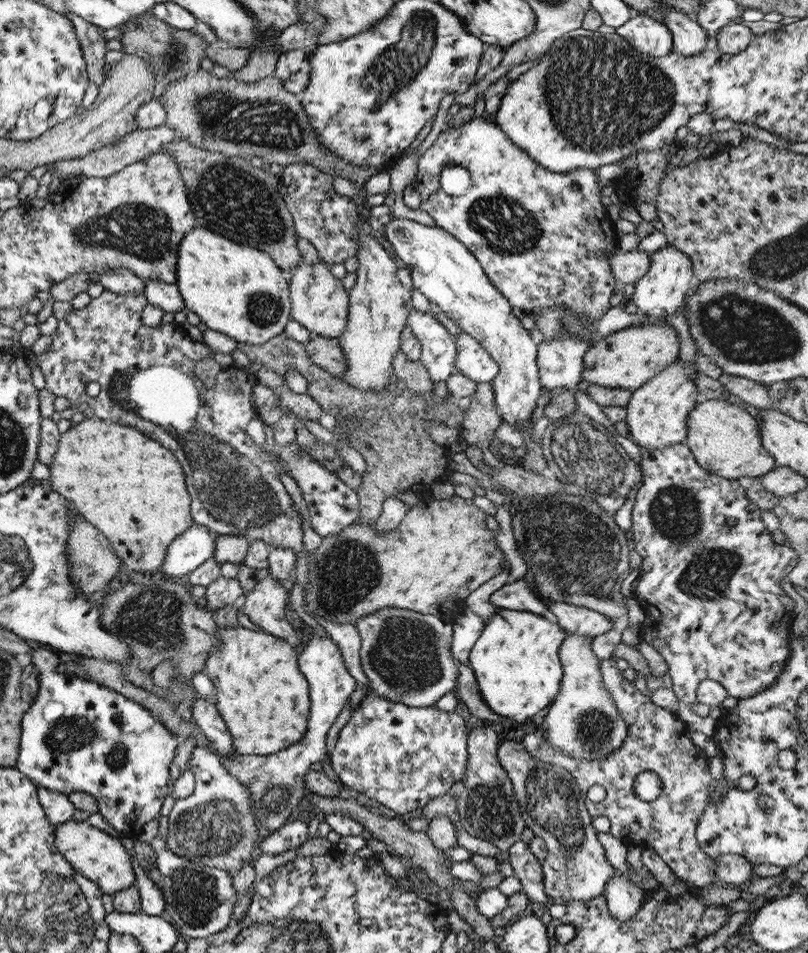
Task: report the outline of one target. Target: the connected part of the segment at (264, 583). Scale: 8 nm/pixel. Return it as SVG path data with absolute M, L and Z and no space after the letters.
M271 575L255 583L253 589L244 594L245 601L241 606L241 612L259 628L265 632L295 640L299 632L293 629L285 619L285 605L287 603L287 592L281 587L279 581Z

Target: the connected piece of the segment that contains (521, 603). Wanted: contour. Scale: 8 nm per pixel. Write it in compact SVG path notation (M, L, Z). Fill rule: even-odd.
M528 578L503 584L489 595L488 601L496 609L533 612L537 616L543 616L549 622L557 622L557 617L545 607L543 601L539 601Z

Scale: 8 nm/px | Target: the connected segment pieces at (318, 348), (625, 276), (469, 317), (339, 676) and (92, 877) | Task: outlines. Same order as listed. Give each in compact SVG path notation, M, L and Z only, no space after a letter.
M313 333L310 334L310 337L310 340L304 344L309 359L317 367L321 367L334 377L342 379L345 370L347 370L347 363L345 363L345 357L343 357L343 351L341 351L338 340L325 339Z
M638 249L617 251L610 260L610 270L614 280L625 284L635 284L650 268L650 257L647 252Z
M392 218L384 226L385 239L391 245L391 250L395 252L395 256L410 271L412 288L421 292L428 302L435 303L435 306L437 305L447 317L453 320L462 332L465 332L485 349L497 363L497 375L493 377L491 386L494 403L499 412L501 422L513 426L515 430L523 428L525 455L519 458L517 465L527 472L541 472L546 467L545 457L543 456L540 443L535 443L533 437L531 437L533 427L531 425L527 426L542 387L539 384L537 362L535 362L537 358L537 341L535 337L532 337L531 332L521 327L519 319L511 313L511 305L501 295L501 292L493 287L491 281L487 279L477 260L474 260L473 254L465 249L465 246L453 236L441 231L438 227L423 226L423 224L409 219Z
M310 632L311 638L302 642L301 651L296 658L297 668L308 682L309 720L306 723L304 738L290 745L285 751L268 756L239 755L220 760L223 767L235 780L239 780L249 790L250 812L256 826L267 831L275 831L295 816L296 806L305 794L303 776L309 766L320 762L326 756L325 739L342 706L348 702L349 695L356 689L354 679L347 672L341 652L331 638L320 637Z
M70 819L54 827L53 844L75 871L85 876L87 880L95 882L102 894L112 895L114 892L129 888L135 882L131 857L119 839L93 828L87 822L74 822Z

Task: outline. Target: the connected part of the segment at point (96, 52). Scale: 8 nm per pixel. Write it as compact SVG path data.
M65 12L65 17L71 21L75 36L79 41L81 56L86 66L86 76L88 82L99 86L105 78L103 75L103 66L105 66L105 47L106 40L103 38L103 29L83 20L77 14Z

